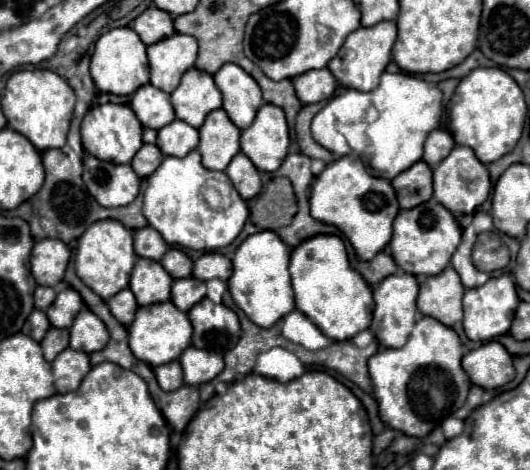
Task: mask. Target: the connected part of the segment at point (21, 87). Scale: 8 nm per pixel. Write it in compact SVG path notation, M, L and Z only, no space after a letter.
M18 70L6 82L6 92L2 96L2 112L12 130L26 136L38 150L62 148L70 130L70 120L74 112L74 90L68 82L52 70Z

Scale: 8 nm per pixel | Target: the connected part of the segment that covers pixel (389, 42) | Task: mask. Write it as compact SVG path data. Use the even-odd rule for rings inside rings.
M378 22L376 26L370 28L358 28L346 38L340 52L328 62L328 70L334 74L334 78L341 86L368 92L378 84L380 74L392 60L394 42L396 42L396 22Z

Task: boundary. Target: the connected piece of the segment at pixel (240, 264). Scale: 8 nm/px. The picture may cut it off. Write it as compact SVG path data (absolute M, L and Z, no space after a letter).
M262 230L248 236L234 254L234 272L228 280L228 288L234 302L246 312L248 318L254 318L258 326L274 326L280 318L294 310L294 292L288 274L288 258L288 246L272 230Z

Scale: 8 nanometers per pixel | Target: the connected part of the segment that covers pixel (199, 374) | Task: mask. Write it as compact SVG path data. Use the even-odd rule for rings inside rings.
M190 346L180 356L182 372L184 372L184 384L188 386L200 386L204 382L214 380L224 370L224 360L214 350L202 350L196 346Z

